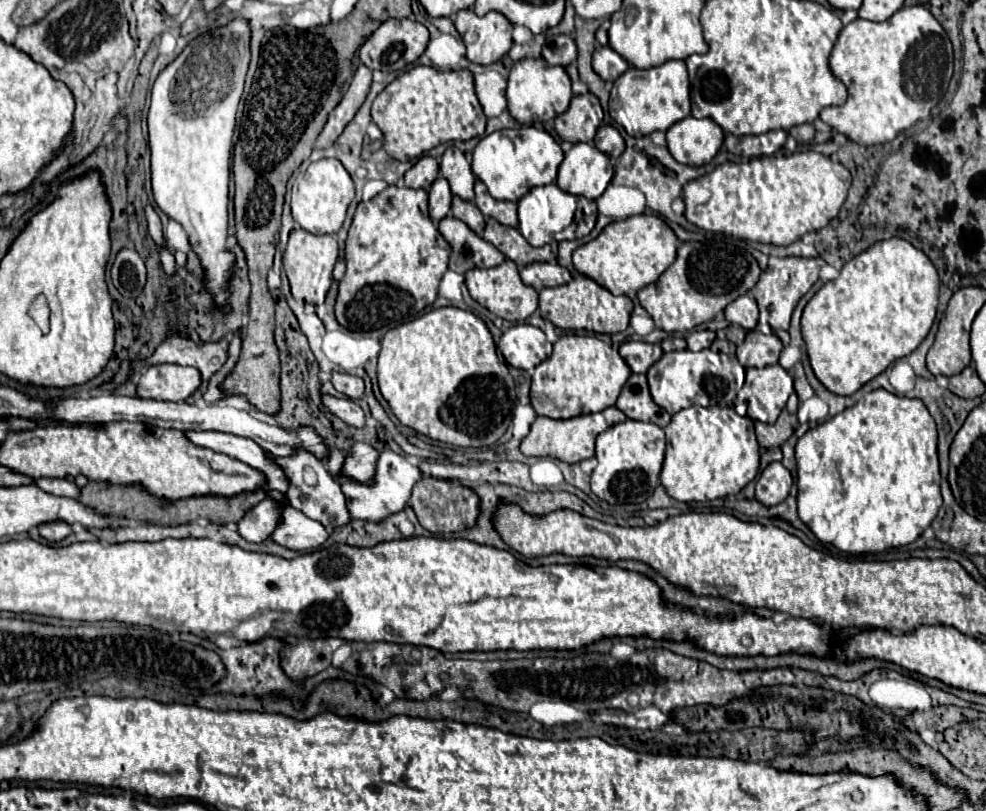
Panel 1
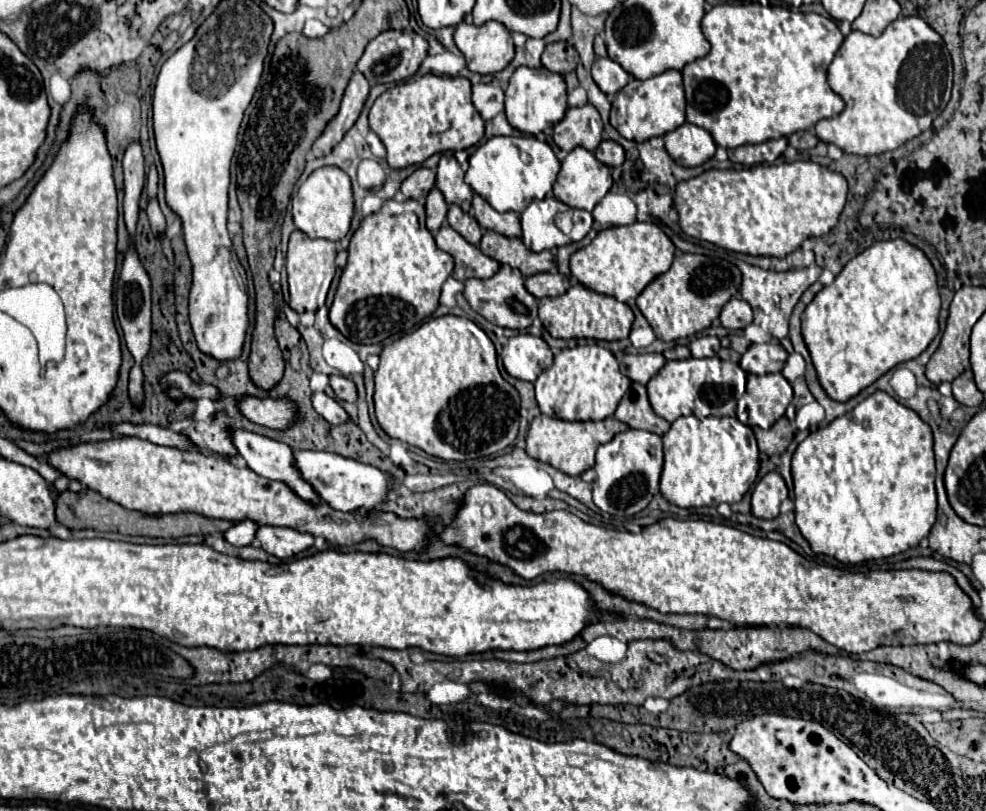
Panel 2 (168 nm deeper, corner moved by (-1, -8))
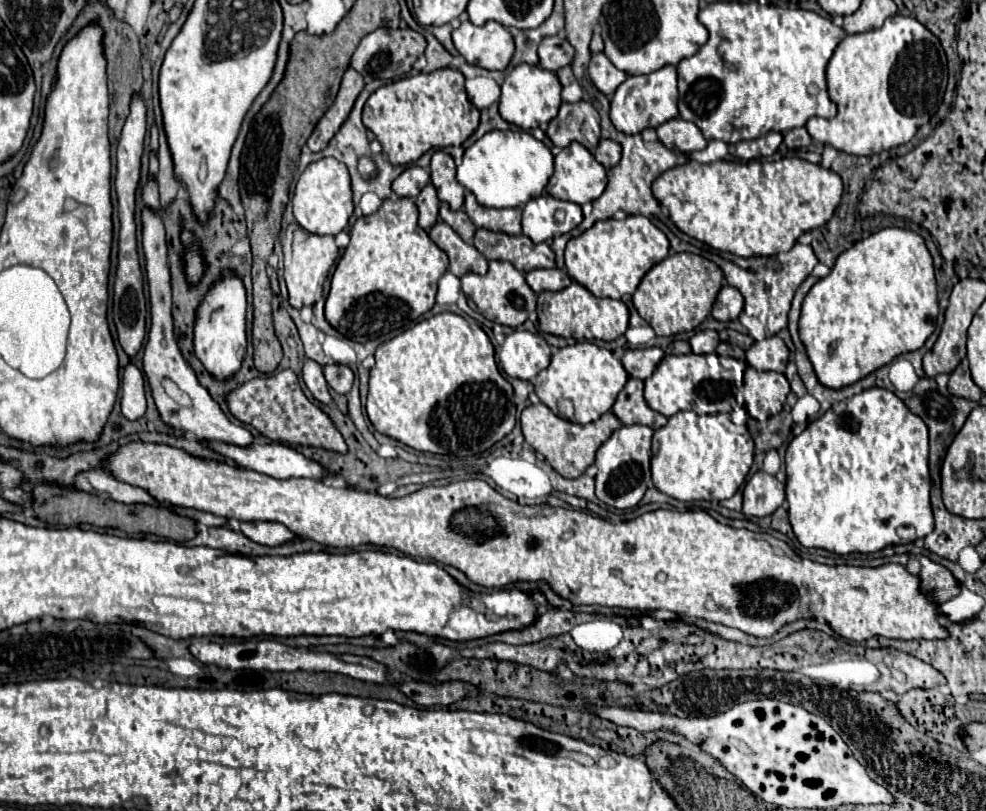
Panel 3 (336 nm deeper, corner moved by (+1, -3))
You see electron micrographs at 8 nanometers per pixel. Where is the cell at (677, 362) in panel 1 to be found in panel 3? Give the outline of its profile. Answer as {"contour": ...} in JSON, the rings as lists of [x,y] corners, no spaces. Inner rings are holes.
{"contour":[[[715,352],[703,355],[664,356],[664,360],[654,370],[654,374],[644,382],[644,398],[652,410],[656,410],[664,416],[672,416],[680,410],[690,410],[694,406],[694,390],[698,390],[700,396],[698,396],[696,406],[706,408],[708,402],[712,402],[712,406],[708,406],[708,414],[728,412],[728,410],[732,412],[732,404],[734,404],[732,392],[718,388],[718,384],[712,380],[724,380],[732,386],[740,388],[743,385],[746,368],[746,362],[732,357],[718,356]],[[702,378],[710,378],[710,380],[702,380]]]}

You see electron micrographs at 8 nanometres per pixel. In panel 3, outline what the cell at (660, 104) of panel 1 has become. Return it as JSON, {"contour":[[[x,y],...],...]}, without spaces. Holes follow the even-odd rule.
{"contour":[[[664,66],[646,76],[628,76],[614,92],[610,106],[612,124],[624,134],[638,134],[644,128],[656,128],[662,122],[678,116],[678,88],[676,88],[676,68]]]}

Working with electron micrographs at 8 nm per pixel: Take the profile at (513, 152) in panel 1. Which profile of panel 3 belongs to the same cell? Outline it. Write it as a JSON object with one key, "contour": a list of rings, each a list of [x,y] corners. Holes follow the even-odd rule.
{"contour":[[[492,130],[476,140],[458,166],[456,180],[488,208],[516,208],[542,194],[554,168],[552,152],[528,132]]]}

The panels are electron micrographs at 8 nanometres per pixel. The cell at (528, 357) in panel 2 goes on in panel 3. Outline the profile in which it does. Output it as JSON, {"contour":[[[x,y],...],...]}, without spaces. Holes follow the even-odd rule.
{"contour":[[[514,330],[506,336],[498,358],[510,378],[530,380],[550,364],[550,346],[540,334]]]}

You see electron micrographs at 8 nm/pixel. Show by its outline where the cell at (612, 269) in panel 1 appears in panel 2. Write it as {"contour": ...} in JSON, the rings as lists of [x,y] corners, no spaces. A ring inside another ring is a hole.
{"contour":[[[636,221],[626,227],[608,227],[600,231],[590,245],[570,257],[570,271],[584,287],[618,301],[628,301],[636,299],[648,283],[670,269],[674,251],[674,243],[658,225]]]}

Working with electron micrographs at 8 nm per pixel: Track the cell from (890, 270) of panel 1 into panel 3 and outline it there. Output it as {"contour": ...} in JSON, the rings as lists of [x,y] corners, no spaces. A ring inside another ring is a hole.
{"contour":[[[884,228],[842,252],[830,274],[810,288],[802,302],[800,340],[806,346],[818,380],[826,388],[844,388],[890,364],[896,356],[922,348],[936,328],[936,316],[938,298],[934,264],[924,238],[912,230]]]}

